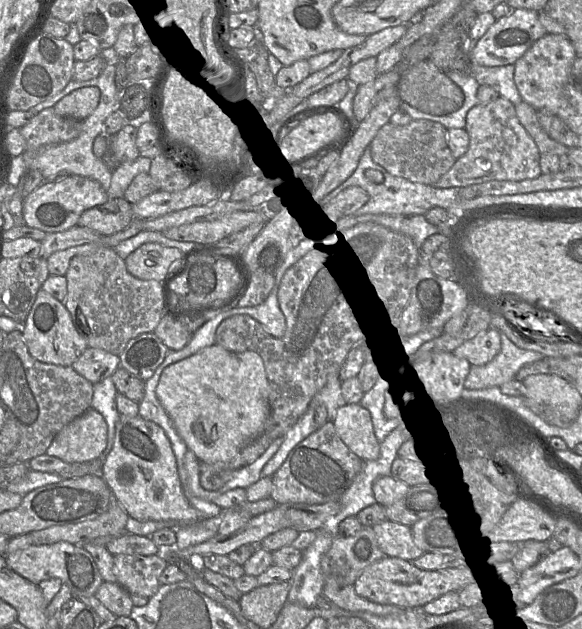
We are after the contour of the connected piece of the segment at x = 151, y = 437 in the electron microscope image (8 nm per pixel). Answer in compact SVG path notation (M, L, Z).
M120 415L112 450L102 462L101 476L128 516L138 521L171 521L186 526L203 518L184 495L176 457L164 430L139 415Z

